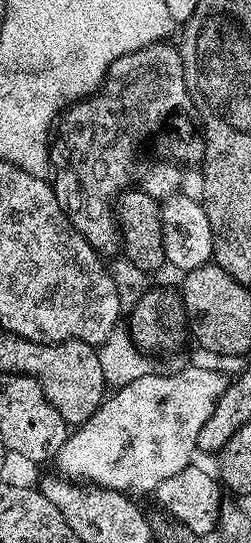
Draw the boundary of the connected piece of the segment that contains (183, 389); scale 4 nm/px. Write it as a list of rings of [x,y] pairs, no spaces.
[[[185,367],[174,375],[148,373],[129,384],[120,385],[114,395],[112,392],[108,396],[107,405],[96,411],[86,423],[80,424],[65,440],[57,454],[55,466],[65,474],[62,476],[73,481],[84,481],[94,487],[124,493],[153,493],[161,482],[194,462],[199,429],[209,426],[209,418],[218,410],[220,403],[217,402],[224,397],[228,387],[224,373],[212,371],[209,367]]]

